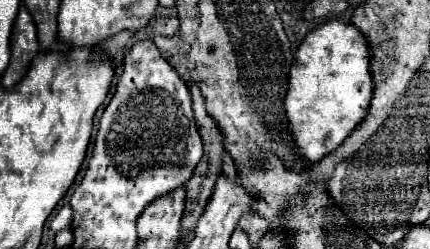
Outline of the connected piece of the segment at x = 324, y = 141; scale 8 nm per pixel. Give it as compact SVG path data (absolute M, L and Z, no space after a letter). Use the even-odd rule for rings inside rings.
M329 20L317 26L315 30L311 30L301 42L295 56L295 68L291 68L289 72L285 112L289 118L289 128L293 132L293 138L301 154L309 162L319 162L325 154L333 152L359 126L359 120L367 116L367 104L371 104L371 88L373 88L369 66L371 66L371 56L367 52L367 40L363 40L363 34L359 34L359 28L355 28L353 24Z

